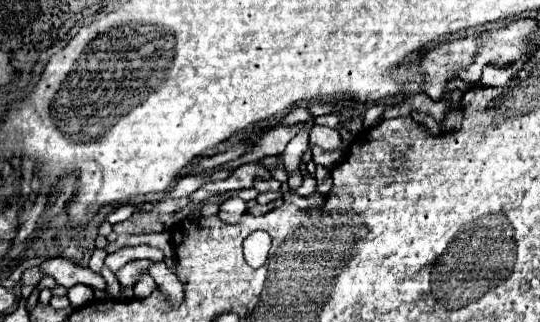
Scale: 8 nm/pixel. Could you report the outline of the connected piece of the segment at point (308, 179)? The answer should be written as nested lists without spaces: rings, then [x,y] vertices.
[[[303,173],[303,183],[301,183],[301,187],[297,187],[297,193],[299,195],[311,195],[311,193],[315,193],[317,191],[317,181],[315,181],[315,177],[311,175],[311,173]]]

